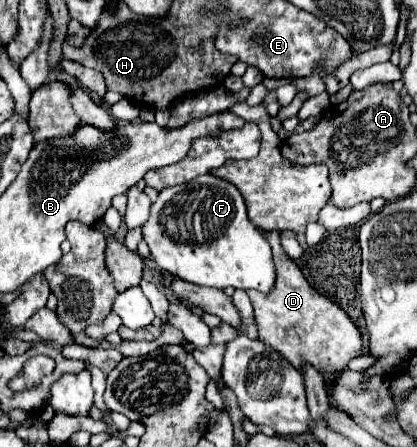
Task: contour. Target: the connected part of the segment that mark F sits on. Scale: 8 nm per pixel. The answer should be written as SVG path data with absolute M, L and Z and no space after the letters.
M203 174L195 182L161 190L141 230L155 264L177 274L181 280L217 290L229 286L237 290L253 288L263 294L269 294L275 286L269 242L247 218L241 192L219 176Z

